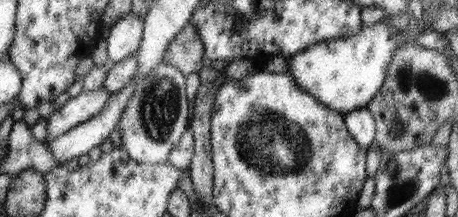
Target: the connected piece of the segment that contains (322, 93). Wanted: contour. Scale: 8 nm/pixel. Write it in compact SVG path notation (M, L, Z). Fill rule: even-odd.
M380 20L377 24L363 26L352 36L318 42L316 46L295 54L288 59L288 72L296 78L302 90L320 100L326 108L345 115L366 108L373 101L385 83L392 55L402 41L404 36L394 24Z

